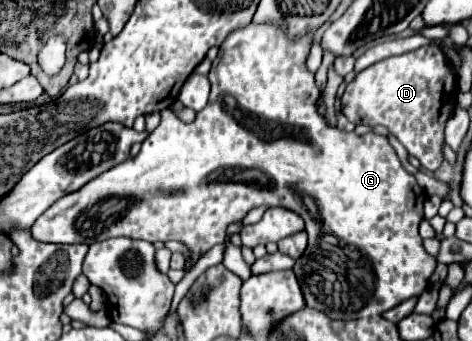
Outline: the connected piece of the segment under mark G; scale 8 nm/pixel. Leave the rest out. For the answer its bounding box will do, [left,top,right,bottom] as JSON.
[30,24,436,320]

